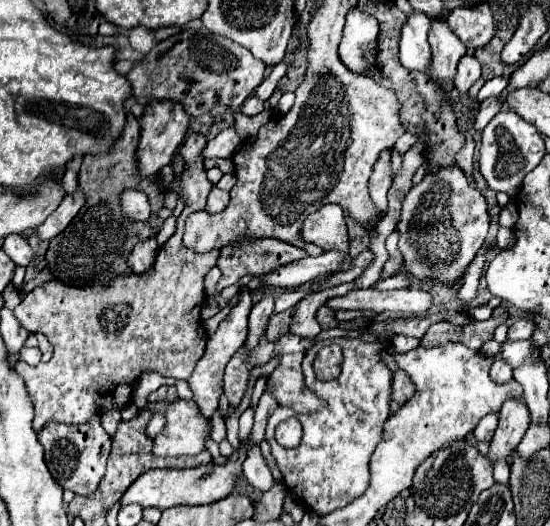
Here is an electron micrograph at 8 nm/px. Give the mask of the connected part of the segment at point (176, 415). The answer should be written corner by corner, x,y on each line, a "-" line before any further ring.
176,399
166,407
166,425
162,433
154,437
154,455
196,455
204,449
204,441
212,431
212,423
206,421
196,403

